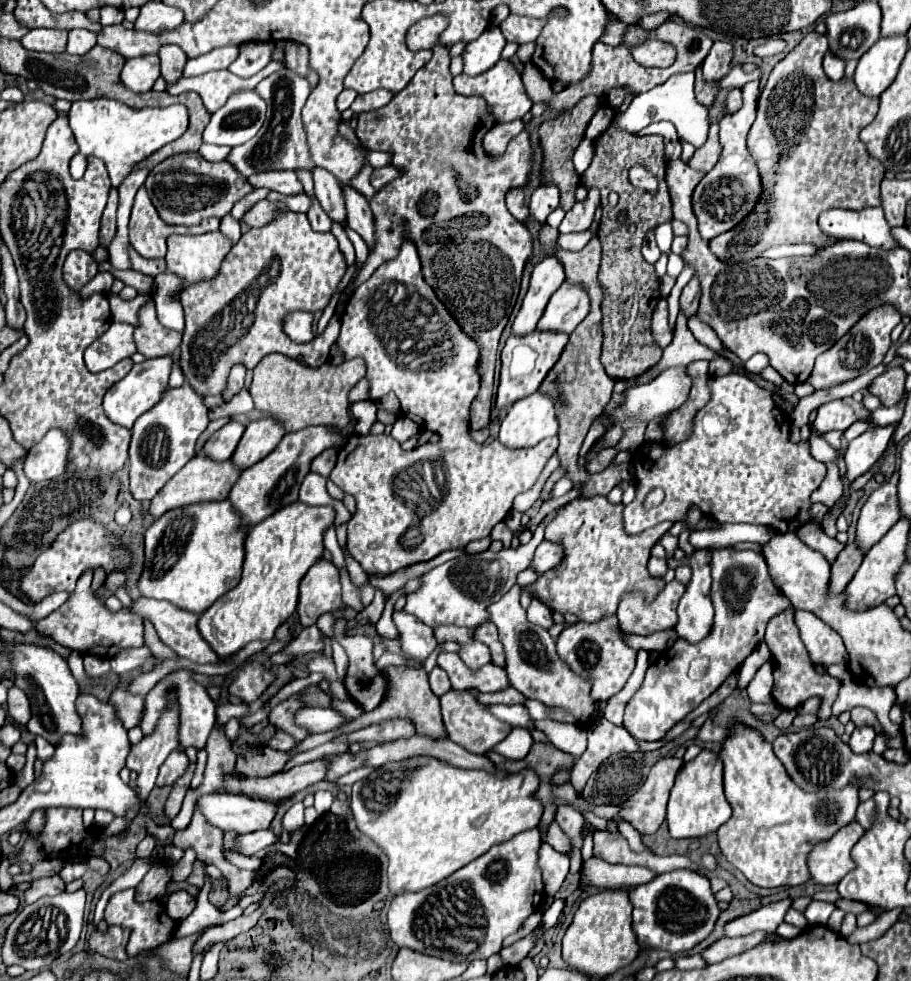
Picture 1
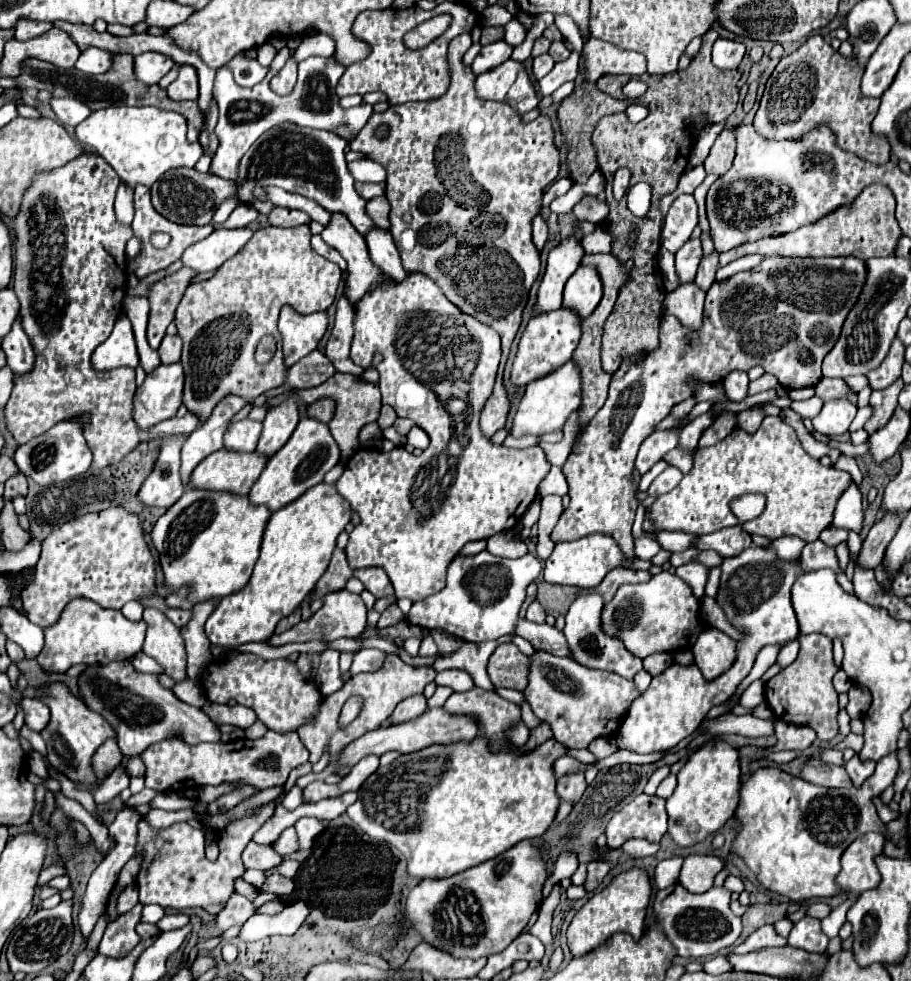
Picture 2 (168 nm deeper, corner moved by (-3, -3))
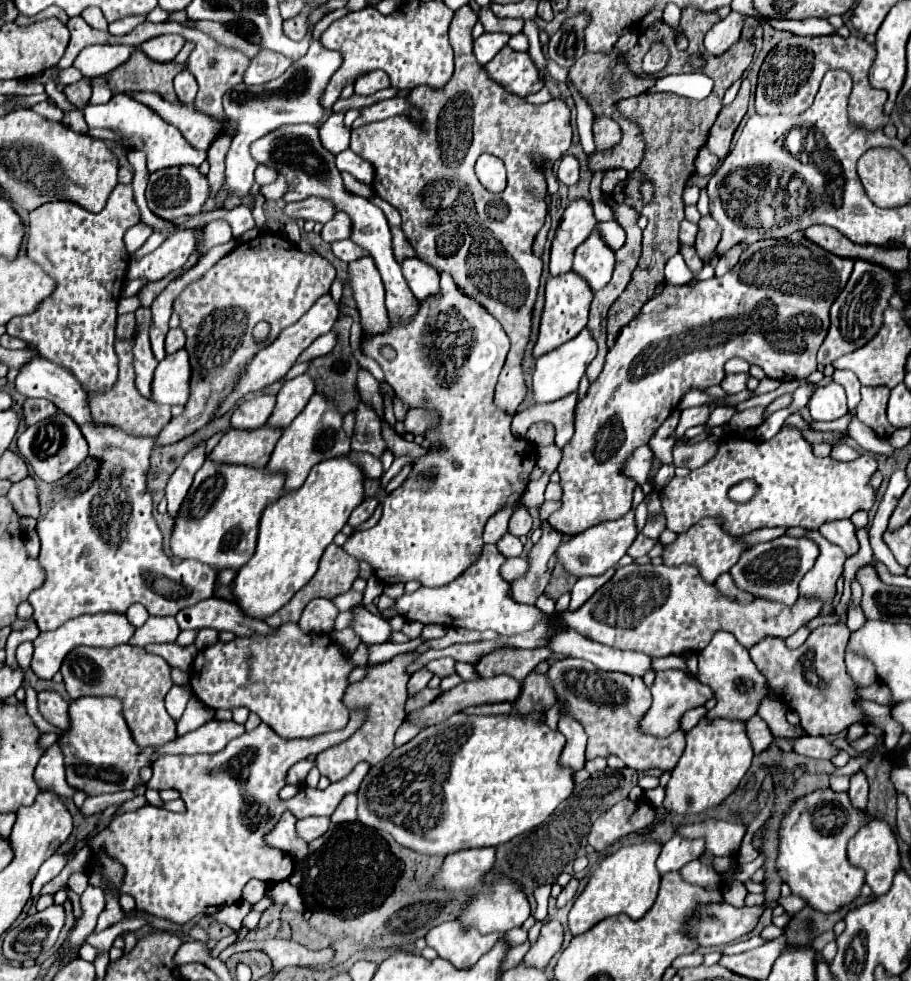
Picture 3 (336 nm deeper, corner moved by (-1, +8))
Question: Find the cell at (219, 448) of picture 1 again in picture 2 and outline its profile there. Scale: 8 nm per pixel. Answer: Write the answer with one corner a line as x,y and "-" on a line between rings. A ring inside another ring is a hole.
234,421
224,435
224,449
230,451
254,451
258,443
262,423
260,421

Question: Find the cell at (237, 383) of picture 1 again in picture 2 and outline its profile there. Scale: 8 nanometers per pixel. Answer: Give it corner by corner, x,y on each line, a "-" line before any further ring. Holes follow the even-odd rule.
228,393
216,407
214,413
190,435
190,439
186,439
184,447
182,447
182,481
184,485
190,479
190,473
194,471
194,467
208,457
210,453
222,449
222,437
224,431
228,429
232,417
236,415
245,405
247,401
241,397
234,397
234,393

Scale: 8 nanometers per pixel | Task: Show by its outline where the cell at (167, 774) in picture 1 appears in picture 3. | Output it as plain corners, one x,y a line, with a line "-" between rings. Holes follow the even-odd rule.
118,792
118,794
102,794
102,796
90,796
84,800
82,808
80,808
80,814
84,818
92,816
92,814
98,814
102,810
106,810
108,806
116,804
116,802
124,802
124,800
130,800
134,798
136,794
134,792

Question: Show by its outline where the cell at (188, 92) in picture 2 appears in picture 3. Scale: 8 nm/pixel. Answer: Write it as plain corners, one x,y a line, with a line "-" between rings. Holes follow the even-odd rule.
182,70
174,78
174,88
176,88
176,96
178,96
180,102
192,104
194,98
196,98
196,92
198,92
198,82
196,82
196,78
188,70

